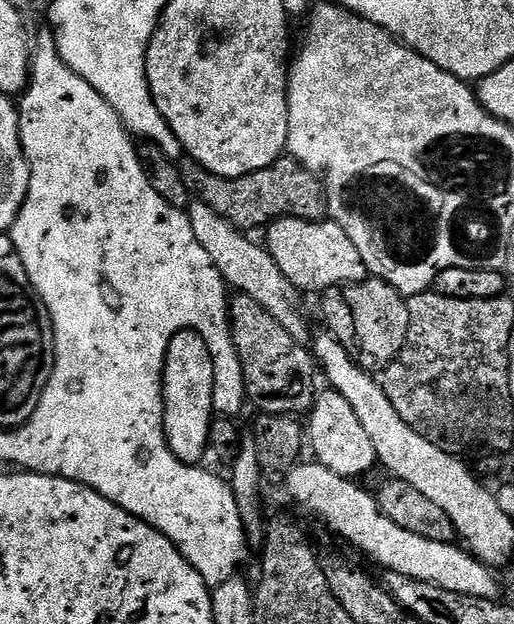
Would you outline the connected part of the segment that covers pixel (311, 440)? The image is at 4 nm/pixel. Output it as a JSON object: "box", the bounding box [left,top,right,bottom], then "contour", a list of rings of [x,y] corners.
{"box":[307,388,378,479],"contour":[[[322,388],[316,394],[313,408],[307,414],[307,445],[313,448],[316,464],[335,471],[335,475],[343,475],[350,479],[361,479],[372,465],[378,464],[375,447],[371,447],[371,439],[367,431],[363,431],[363,423],[351,411],[351,405],[343,395],[334,389]]]}

